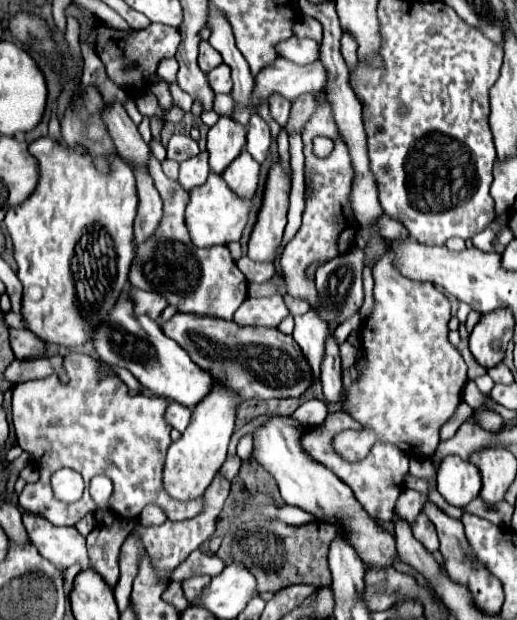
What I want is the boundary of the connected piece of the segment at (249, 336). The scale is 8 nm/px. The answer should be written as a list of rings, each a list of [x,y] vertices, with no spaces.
[[[175,313],[161,329],[167,337],[177,341],[201,369],[233,389],[241,399],[299,397],[313,383],[305,355],[293,337],[283,335],[279,329],[243,327],[235,321],[189,313]]]

